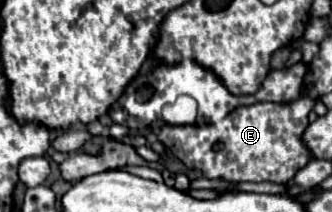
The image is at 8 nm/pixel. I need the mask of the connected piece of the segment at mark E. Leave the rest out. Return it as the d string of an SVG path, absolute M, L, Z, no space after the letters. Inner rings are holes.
M303 96L291 104L259 102L229 112L219 124L207 126L169 126L159 132L159 142L177 156L187 168L197 168L205 178L223 178L229 182L275 182L287 184L313 160L303 134L309 126L309 112L315 100Z

